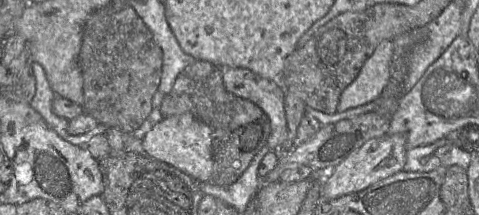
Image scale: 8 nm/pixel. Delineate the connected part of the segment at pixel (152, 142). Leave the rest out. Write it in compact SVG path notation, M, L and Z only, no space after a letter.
M192 114L163 117L142 138L142 145L148 157L173 166L198 182L211 180L214 167L211 129Z

